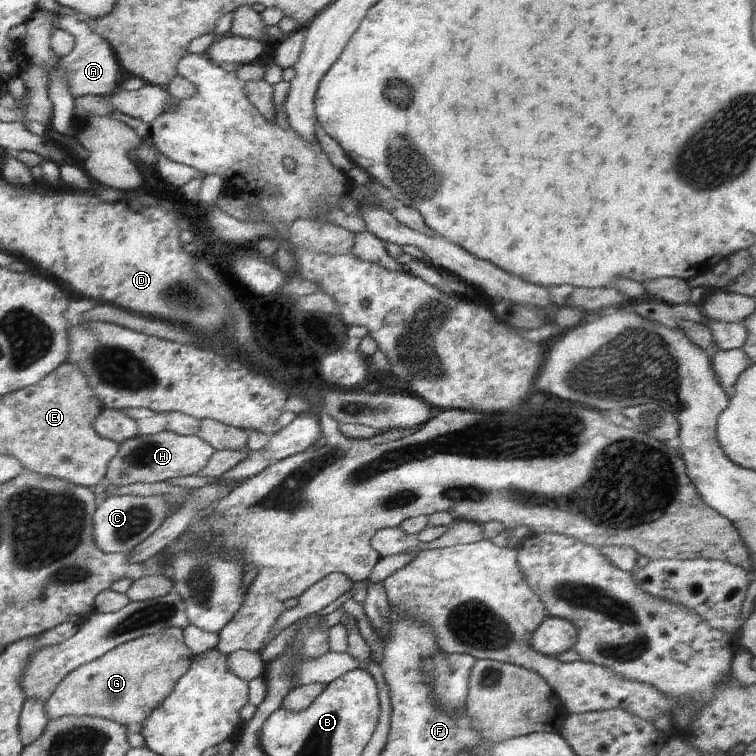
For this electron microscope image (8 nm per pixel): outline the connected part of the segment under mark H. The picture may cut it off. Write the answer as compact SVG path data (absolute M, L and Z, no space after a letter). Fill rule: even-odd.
M166 429L153 435L136 435L119 444L118 452L108 463L96 498L111 497L117 494L117 488L134 483L159 483L178 476L196 475L208 464L214 451L212 445L198 435L179 435Z

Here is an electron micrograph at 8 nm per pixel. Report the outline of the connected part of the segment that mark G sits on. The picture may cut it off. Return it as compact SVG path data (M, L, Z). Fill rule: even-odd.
M166 627L159 633L142 635L122 643L120 646L110 649L100 658L79 666L58 683L43 707L50 719L68 715L102 717L123 724L129 729L137 730L146 717L170 694L174 683L189 669L193 658L193 652L185 643L183 628Z

